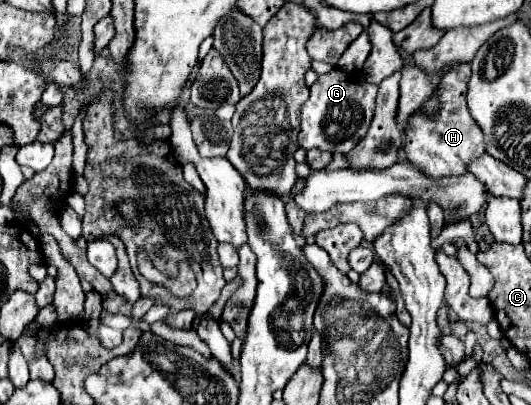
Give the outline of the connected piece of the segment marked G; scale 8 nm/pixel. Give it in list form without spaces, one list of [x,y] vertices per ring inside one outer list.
[[[337,67],[319,75],[311,85],[311,95],[301,107],[301,135],[299,147],[321,149],[329,153],[349,153],[361,141],[371,125],[375,113],[377,85],[367,83],[357,73],[345,73]]]

